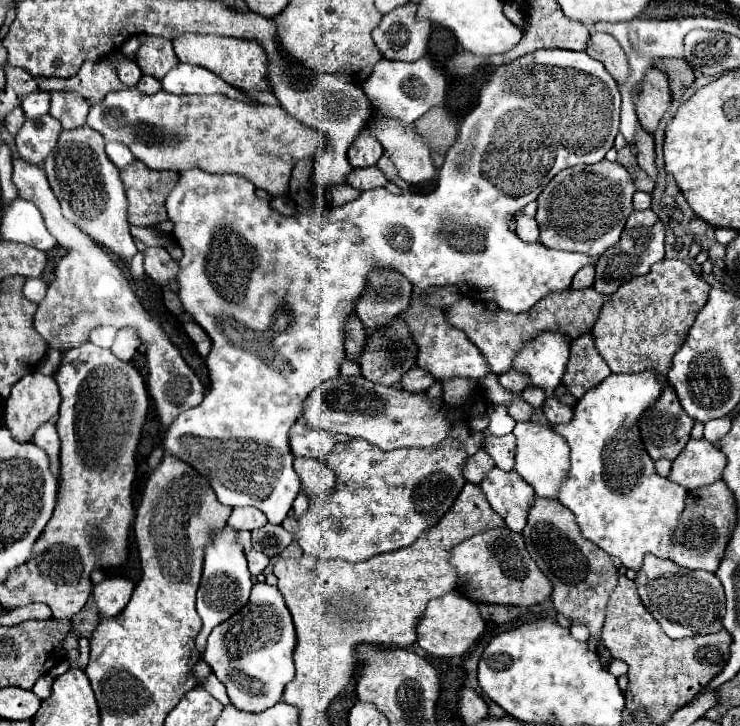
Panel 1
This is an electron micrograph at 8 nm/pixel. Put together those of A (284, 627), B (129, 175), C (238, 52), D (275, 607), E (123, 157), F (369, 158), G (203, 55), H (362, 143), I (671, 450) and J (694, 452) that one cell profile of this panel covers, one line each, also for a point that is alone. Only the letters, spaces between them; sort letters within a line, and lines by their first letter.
A D
B
C G
E
F H
I
J

